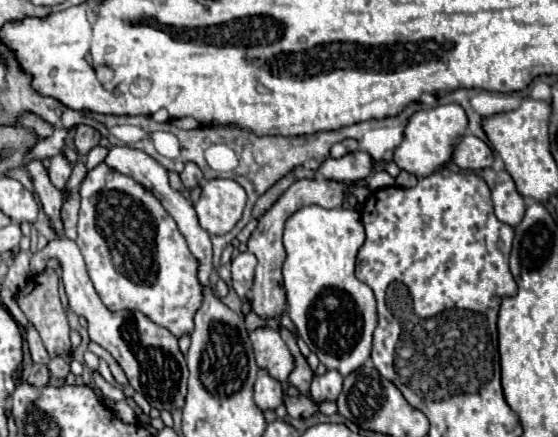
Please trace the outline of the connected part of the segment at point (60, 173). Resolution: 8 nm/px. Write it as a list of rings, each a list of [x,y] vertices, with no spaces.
[[[58,153],[56,157],[50,159],[48,175],[50,175],[52,183],[54,183],[58,189],[62,189],[62,187],[66,185],[70,173],[72,173],[72,167],[70,167],[70,161],[64,157],[64,153]]]

